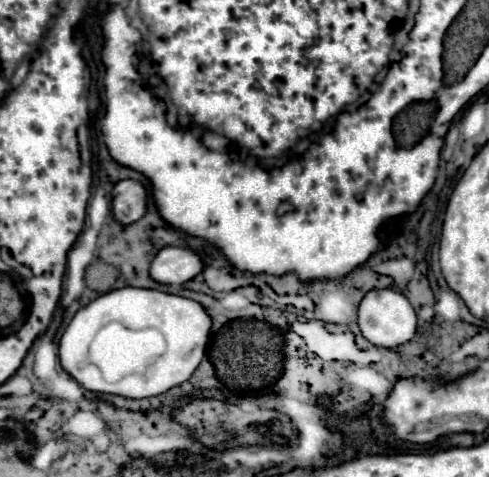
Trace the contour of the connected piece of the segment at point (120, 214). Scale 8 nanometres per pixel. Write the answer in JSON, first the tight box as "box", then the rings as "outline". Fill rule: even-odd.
{"box":[112,179,146,225],"outline":[[[136,179],[118,181],[112,191],[112,213],[122,225],[146,215],[146,187]]]}

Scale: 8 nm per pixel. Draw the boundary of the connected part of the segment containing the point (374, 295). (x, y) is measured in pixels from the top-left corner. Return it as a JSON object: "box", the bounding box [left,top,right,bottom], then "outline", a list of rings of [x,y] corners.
{"box":[358,289,416,349],"outline":[[[372,289],[364,295],[364,299],[358,305],[358,325],[362,335],[378,345],[378,347],[386,347],[386,349],[394,349],[406,341],[410,341],[416,333],[416,313],[410,305],[410,301],[394,291],[394,289]]]}

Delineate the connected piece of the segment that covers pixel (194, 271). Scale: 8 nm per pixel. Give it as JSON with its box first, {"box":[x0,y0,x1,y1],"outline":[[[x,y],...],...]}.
{"box":[150,247,204,285],"outline":[[[164,247],[152,261],[150,275],[158,283],[180,285],[194,279],[198,273],[202,273],[202,269],[204,261],[198,251],[184,247]]]}

